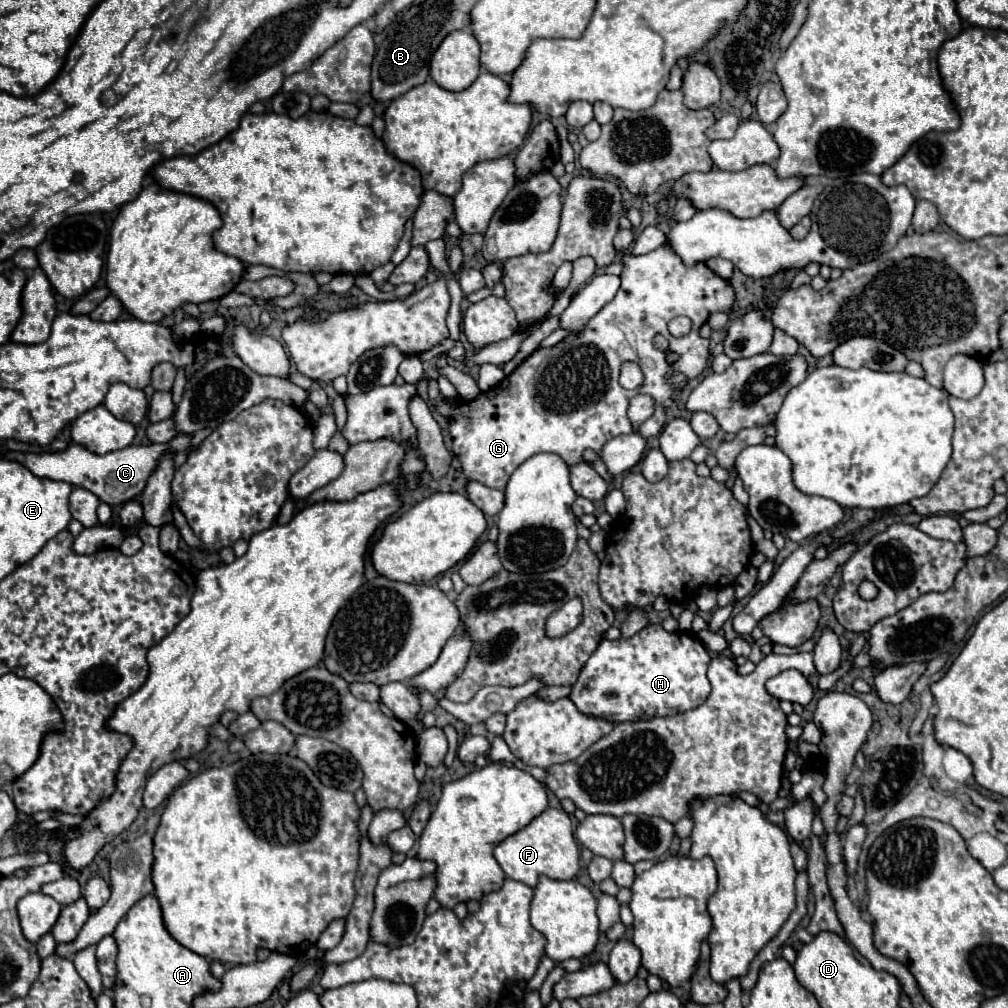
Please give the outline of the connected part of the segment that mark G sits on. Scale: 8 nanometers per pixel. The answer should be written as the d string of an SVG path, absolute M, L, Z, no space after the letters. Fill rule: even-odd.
M665 244L643 256L623 256L623 260L625 268L621 272L617 296L605 304L583 330L567 336L561 344L539 348L493 390L467 402L459 400L451 406L441 398L437 380L429 380L429 400L433 408L449 420L453 454L461 462L465 480L477 480L489 488L505 490L513 470L537 452L557 454L567 466L573 466L583 462L581 454L585 448L599 452L609 438L631 432L651 438L663 430L663 402L679 398L665 382L665 376L679 370L687 380L695 380L705 370L709 340L699 336L699 328L711 312L729 312L735 292L729 280L711 272L703 262L685 266L679 254ZM675 316L691 318L693 326L687 336L673 338L669 334L667 322ZM655 334L663 334L671 348L681 354L677 368L669 368L665 354L655 350ZM625 362L637 362L641 366L643 384L635 390L627 390L619 384L621 366ZM635 394L649 394L655 400L655 414L637 430L627 418L627 406Z

